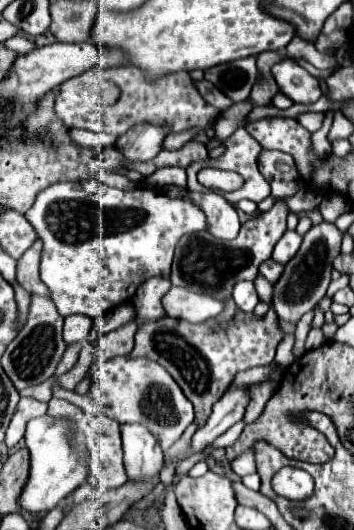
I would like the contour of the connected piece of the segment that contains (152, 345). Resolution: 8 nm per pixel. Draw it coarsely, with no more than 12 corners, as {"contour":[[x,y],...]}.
{"contour":[[231,296],[203,324],[143,324],[131,356],[171,372],[197,426],[235,374],[271,364],[283,340]]}

